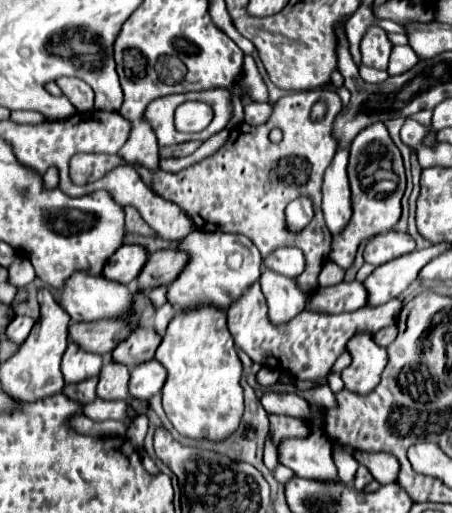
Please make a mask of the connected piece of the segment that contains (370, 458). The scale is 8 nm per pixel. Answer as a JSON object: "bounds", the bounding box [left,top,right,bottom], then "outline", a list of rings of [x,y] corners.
{"bounds":[355,451,399,483],"outline":[[[355,451],[355,459],[365,465],[379,483],[393,483],[399,475],[399,461],[391,453],[363,453]]]}

